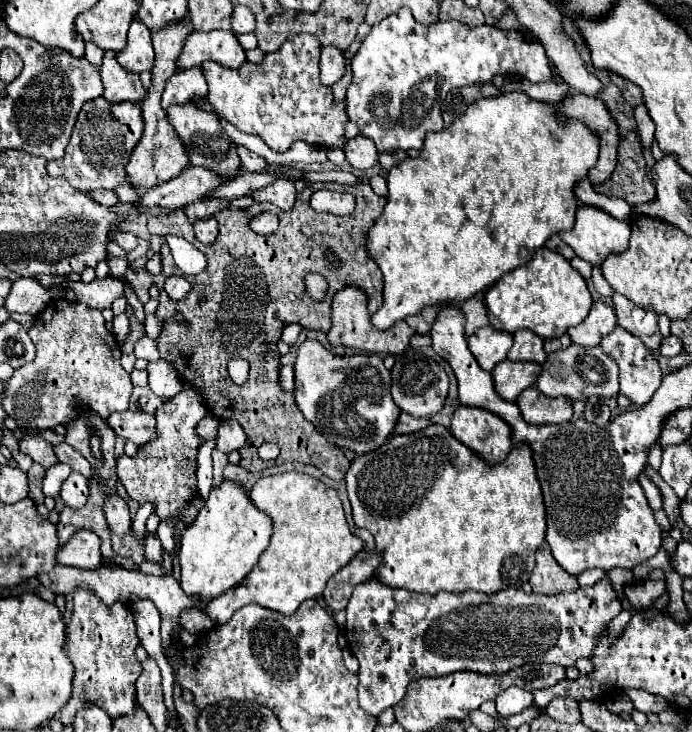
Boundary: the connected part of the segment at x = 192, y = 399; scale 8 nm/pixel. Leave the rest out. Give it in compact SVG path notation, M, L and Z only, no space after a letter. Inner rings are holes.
M180 392L172 400L158 406L158 438L138 448L136 456L123 455L117 459L116 474L120 484L126 488L128 496L136 500L138 504L152 502L154 514L160 518L160 522L174 520L174 552L162 552L160 566L164 570L164 576L172 572L172 560L176 558L176 552L180 548L182 532L186 530L186 522L182 520L182 514L190 502L200 498L198 486L196 486L196 454L202 446L202 438L196 434L196 426L200 424L202 416L206 416L208 410L202 402L198 402L196 392Z

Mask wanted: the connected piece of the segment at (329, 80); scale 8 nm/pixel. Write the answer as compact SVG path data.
M324 46L322 56L320 56L320 80L326 86L332 86L338 82L344 74L344 52L340 48Z

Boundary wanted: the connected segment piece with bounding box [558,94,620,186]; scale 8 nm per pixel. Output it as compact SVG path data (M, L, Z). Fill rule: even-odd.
M572 94L558 106L560 118L576 118L582 120L588 128L600 134L600 156L594 168L588 172L588 180L592 186L606 182L614 168L616 168L616 154L620 144L618 124L606 104L602 100L590 100L590 96Z

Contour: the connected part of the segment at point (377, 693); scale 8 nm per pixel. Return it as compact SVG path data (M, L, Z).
M378 578L354 586L346 606L346 638L360 662L358 698L360 708L372 716L380 716L386 708L398 704L406 696L406 686L422 676L442 676L456 670L480 674L502 674L528 662L574 666L578 658L590 658L594 638L622 610L610 580L576 592L560 592L552 596L526 594L522 588L508 588L494 594L484 592L438 592L421 594L405 589L388 588Z

